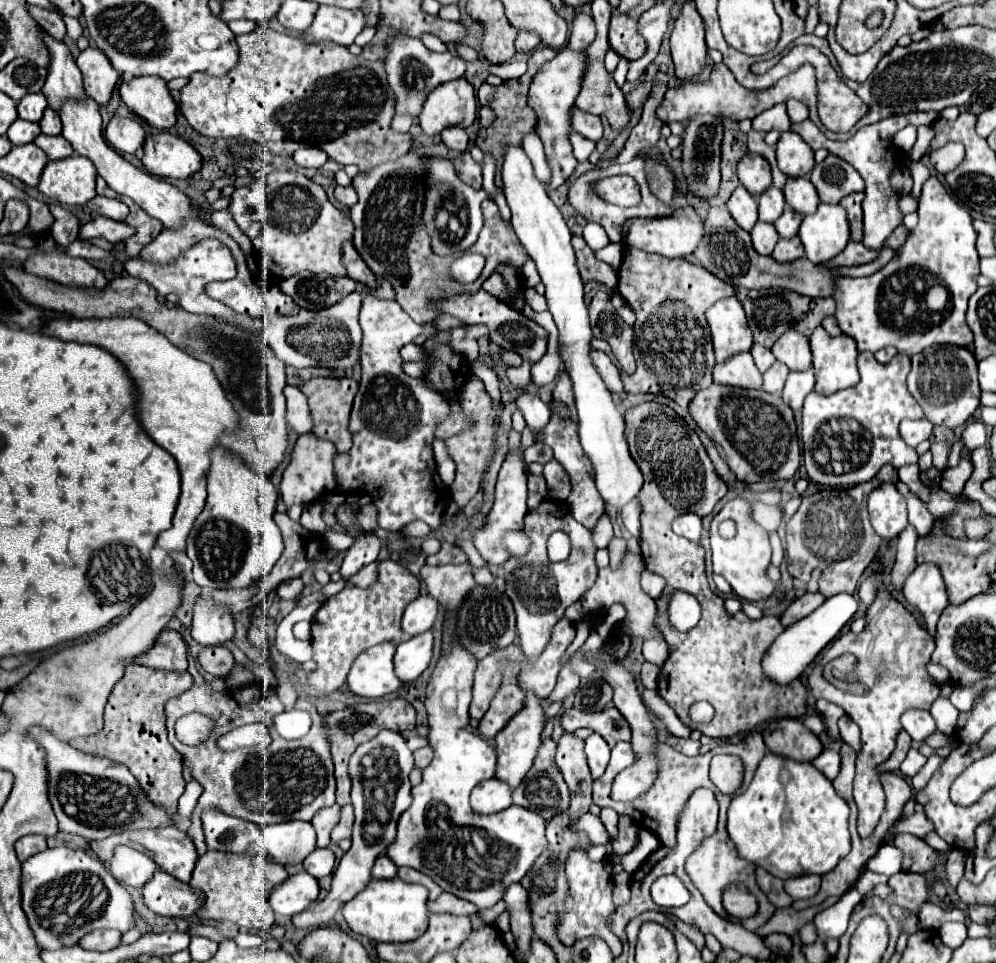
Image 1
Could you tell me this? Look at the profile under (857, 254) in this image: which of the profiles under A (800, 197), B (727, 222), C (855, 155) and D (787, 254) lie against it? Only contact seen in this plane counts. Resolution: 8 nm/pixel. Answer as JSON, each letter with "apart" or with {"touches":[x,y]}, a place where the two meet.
{"A":"apart","B":{"touches":[855,264]},"C":{"touches":[868,246]},"D":"apart"}

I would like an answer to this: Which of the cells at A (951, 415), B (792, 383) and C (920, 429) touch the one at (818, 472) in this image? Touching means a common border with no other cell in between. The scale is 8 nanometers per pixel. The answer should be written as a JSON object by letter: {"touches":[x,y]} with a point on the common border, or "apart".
{"A":{"touches":[910,391]},"B":{"touches":[805,398]},"C":{"touches":[899,432]}}

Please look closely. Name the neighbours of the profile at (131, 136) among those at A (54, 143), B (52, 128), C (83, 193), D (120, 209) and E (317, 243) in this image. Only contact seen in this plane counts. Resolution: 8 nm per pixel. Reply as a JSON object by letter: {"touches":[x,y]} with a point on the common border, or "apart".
{"A":"apart","B":"apart","C":"apart","D":"apart","E":"apart"}

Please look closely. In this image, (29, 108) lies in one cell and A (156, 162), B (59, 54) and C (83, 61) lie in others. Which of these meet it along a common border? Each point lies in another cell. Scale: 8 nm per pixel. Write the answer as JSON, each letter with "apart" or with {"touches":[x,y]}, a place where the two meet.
{"A":"apart","B":{"touches":[45,97]},"C":"apart"}

